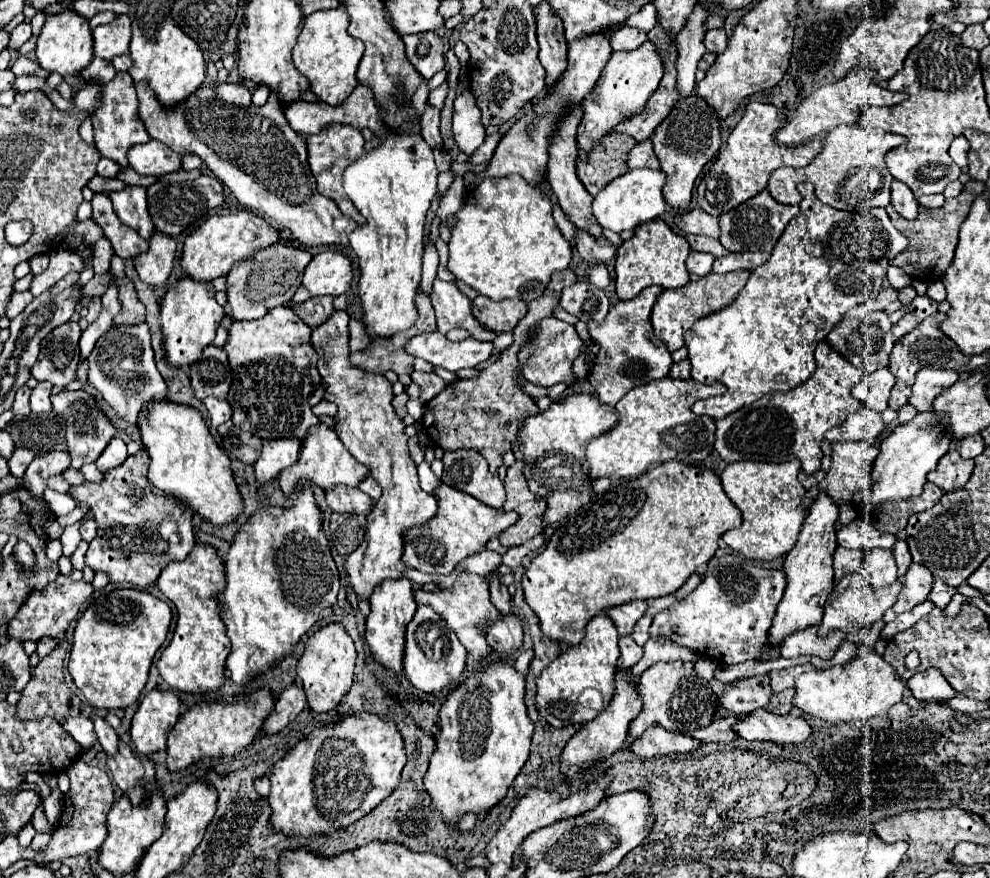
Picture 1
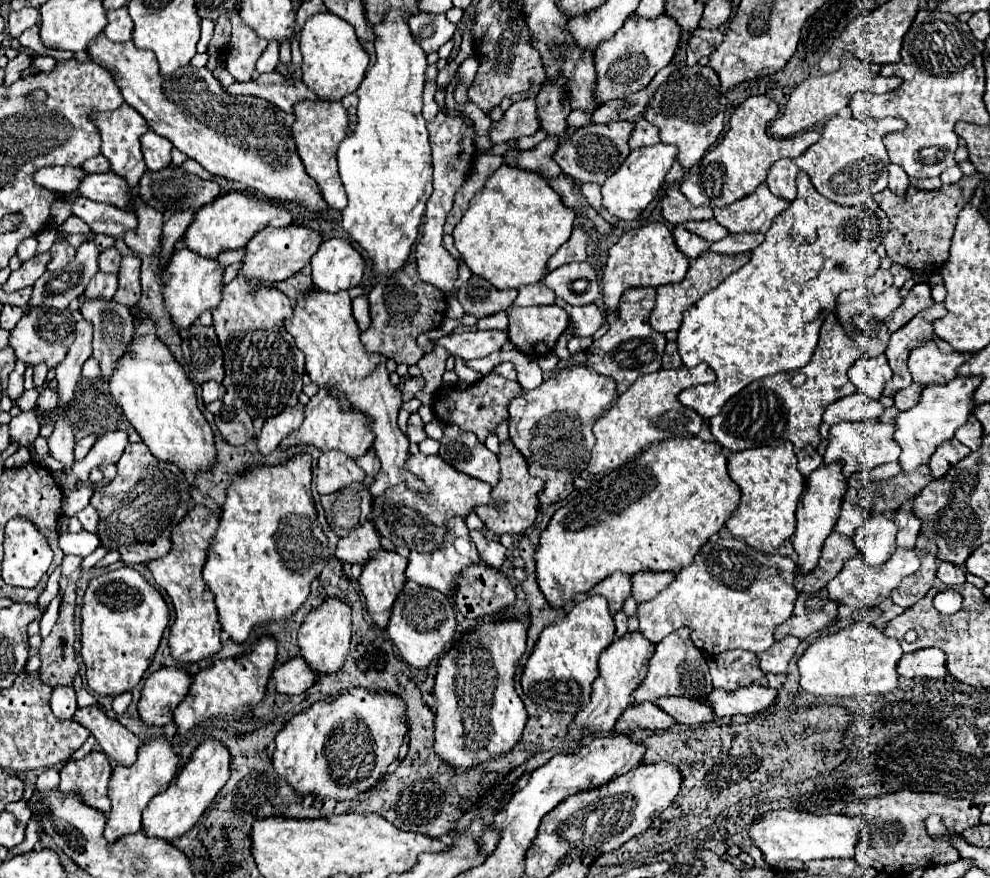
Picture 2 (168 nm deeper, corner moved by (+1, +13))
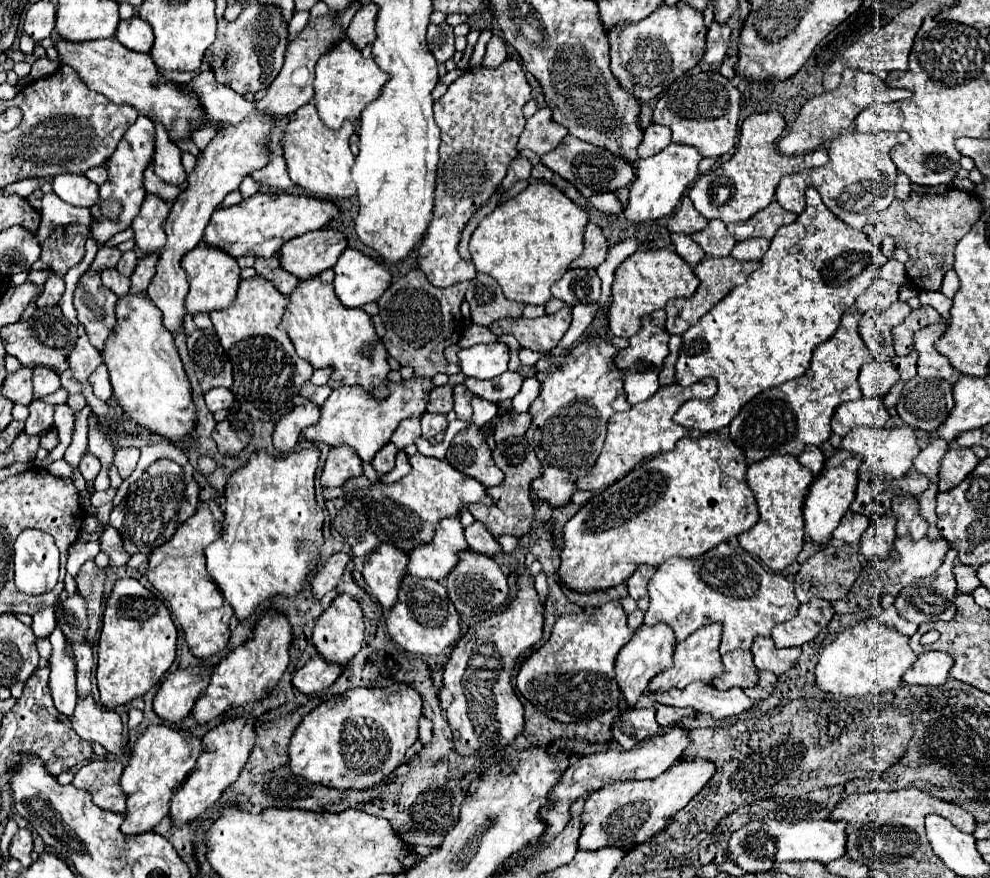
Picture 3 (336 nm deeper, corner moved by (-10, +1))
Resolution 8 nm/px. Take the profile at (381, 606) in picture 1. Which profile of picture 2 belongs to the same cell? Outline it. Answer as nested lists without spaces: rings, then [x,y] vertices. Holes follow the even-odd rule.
[[[378,549],[366,561],[358,579],[360,589],[366,597],[368,613],[380,629],[386,629],[384,625],[390,619],[390,605],[394,603],[394,597],[398,597],[398,593],[402,591],[406,579],[406,561],[408,559],[402,557],[398,551]]]

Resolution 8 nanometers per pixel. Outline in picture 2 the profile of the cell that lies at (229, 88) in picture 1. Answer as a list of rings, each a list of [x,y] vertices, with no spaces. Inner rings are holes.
[[[236,11],[230,13],[232,37],[226,49],[224,67],[236,77],[236,81],[250,81],[252,71],[256,69],[258,57],[264,53],[268,41],[260,39]]]

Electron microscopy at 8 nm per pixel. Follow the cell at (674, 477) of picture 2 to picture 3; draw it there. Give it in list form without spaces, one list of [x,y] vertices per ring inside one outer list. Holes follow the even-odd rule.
[[[711,433],[697,439],[685,437],[677,441],[673,451],[661,453],[633,469],[627,477],[595,495],[565,523],[563,547],[559,553],[561,567],[557,571],[561,585],[577,593],[605,591],[625,583],[637,565],[657,567],[671,557],[699,557],[713,549],[717,543],[729,541],[731,537],[751,529],[759,519],[759,511],[753,491],[747,487],[745,471],[745,455],[725,435]]]

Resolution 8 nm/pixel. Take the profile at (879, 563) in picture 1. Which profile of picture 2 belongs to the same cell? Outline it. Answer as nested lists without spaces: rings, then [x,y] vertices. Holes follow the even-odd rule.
[[[882,513],[870,515],[862,527],[858,527],[854,541],[858,549],[866,555],[870,565],[886,563],[896,549],[896,525],[892,517]]]

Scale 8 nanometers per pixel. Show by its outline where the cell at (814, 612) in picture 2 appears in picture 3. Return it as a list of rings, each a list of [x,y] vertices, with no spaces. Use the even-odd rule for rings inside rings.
[[[813,599],[799,607],[795,619],[779,623],[771,631],[771,639],[777,647],[801,647],[815,639],[833,619],[835,611],[829,601]]]

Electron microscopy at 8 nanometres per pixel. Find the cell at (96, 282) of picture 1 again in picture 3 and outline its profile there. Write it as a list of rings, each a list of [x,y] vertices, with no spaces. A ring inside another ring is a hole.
[[[127,251],[127,253],[121,255],[121,261],[117,263],[117,271],[119,271],[123,277],[129,277],[129,275],[133,273],[135,265],[137,265],[137,255],[135,255],[135,251]]]

